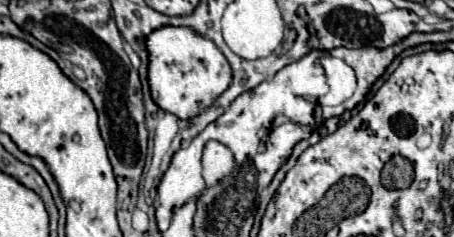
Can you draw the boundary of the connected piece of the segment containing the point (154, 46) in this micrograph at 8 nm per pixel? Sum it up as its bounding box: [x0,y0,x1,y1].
[146,27,232,119]

